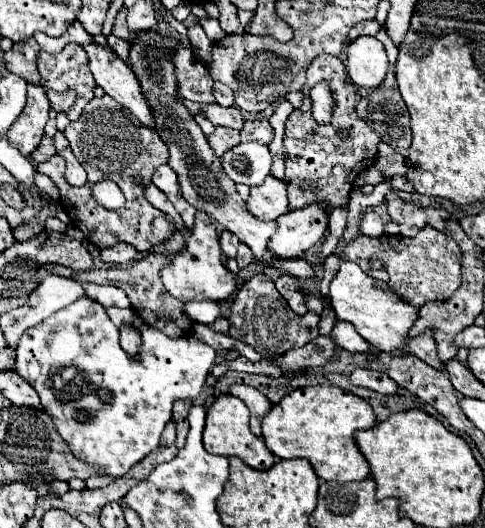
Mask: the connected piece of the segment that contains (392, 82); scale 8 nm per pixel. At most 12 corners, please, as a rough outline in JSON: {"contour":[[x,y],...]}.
{"contour":[[382,26],[388,72],[356,112],[388,146],[408,156],[410,114],[394,78],[396,46]]}

